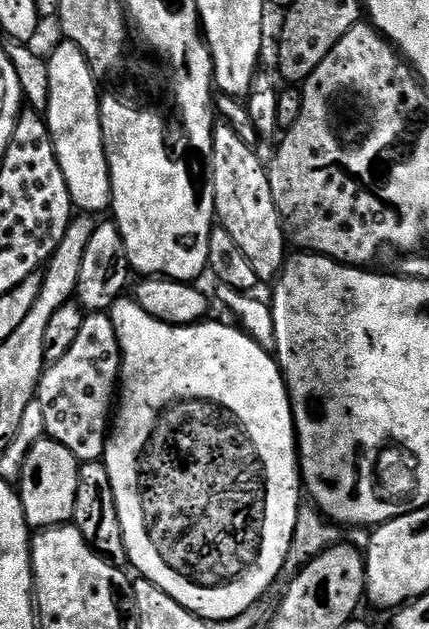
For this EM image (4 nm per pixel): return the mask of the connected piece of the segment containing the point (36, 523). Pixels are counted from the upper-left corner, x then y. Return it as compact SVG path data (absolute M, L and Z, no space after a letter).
M48 437L40 439L27 453L19 480L19 494L25 520L30 528L44 529L68 524L75 513L75 497L79 489L79 461L63 445Z

